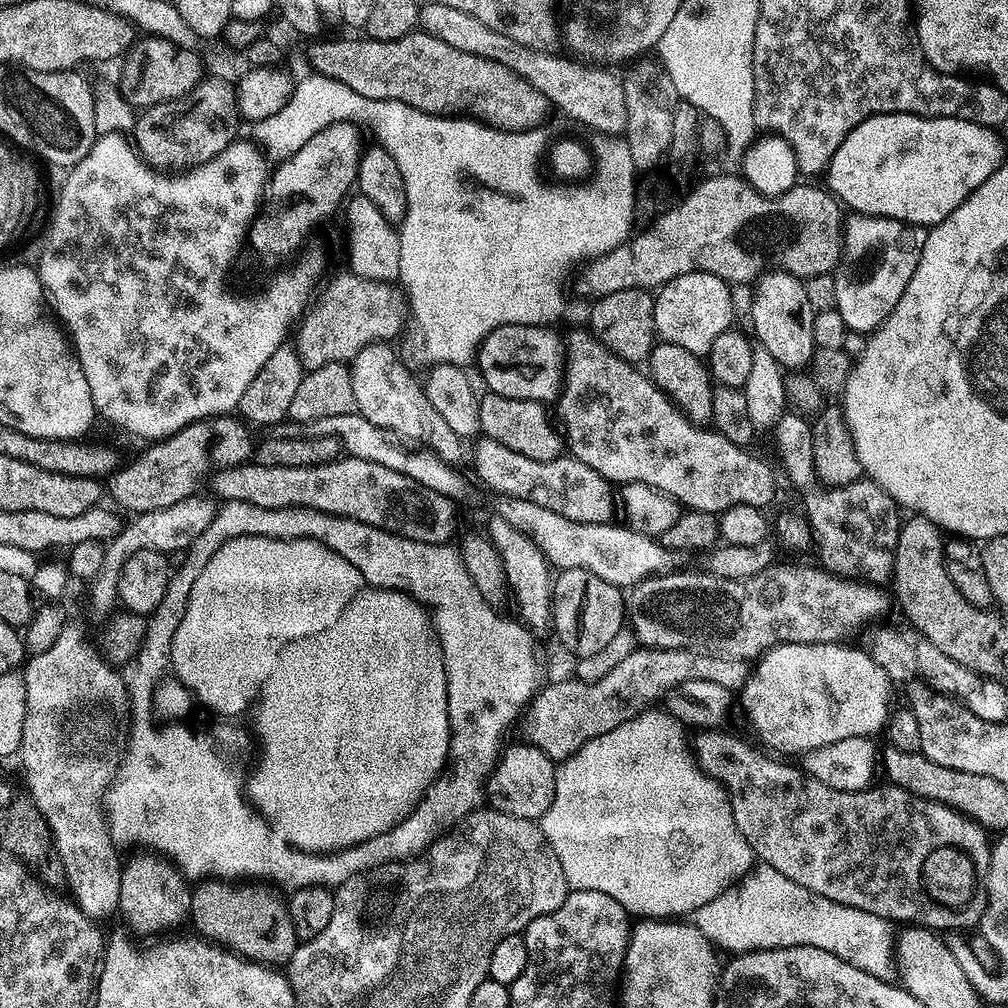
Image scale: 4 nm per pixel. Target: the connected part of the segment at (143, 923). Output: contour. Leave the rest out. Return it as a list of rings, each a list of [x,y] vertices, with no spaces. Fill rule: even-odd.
[[[144,854],[142,858],[136,858],[123,865],[120,874],[120,911],[128,923],[129,933],[137,932],[140,936],[156,936],[159,932],[168,932],[176,928],[180,923],[189,919],[192,910],[192,888],[189,881],[180,875],[176,866],[166,858],[159,858],[154,854]]]

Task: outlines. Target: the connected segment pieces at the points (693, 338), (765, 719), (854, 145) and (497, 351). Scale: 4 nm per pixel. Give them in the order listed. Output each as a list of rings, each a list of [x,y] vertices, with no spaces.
[[[687,272],[663,284],[652,302],[657,337],[665,344],[682,346],[690,354],[707,357],[718,334],[729,331],[732,324],[732,292],[729,281],[709,272]]]
[[[843,643],[839,644],[778,644],[775,648],[771,648],[770,651],[764,653],[763,656],[759,657],[759,660],[755,663],[753,672],[751,676],[744,681],[744,687],[739,689],[738,692],[738,704],[744,707],[744,712],[748,715],[748,720],[752,723],[753,728],[756,730],[757,734],[761,736],[762,739],[765,740],[766,743],[769,744],[772,748],[778,748],[780,750],[784,750],[786,752],[792,752],[794,750],[798,751],[798,754],[804,754],[808,752],[809,749],[822,747],[823,744],[838,742],[839,739],[850,738],[851,736],[865,736],[865,737],[875,737],[875,732],[885,727],[890,719],[890,707],[888,708],[888,695],[891,694],[892,688],[894,688],[893,681],[889,680],[888,675],[886,674],[886,670],[882,670],[882,666],[878,666],[878,662],[874,662],[874,658],[872,657],[871,651],[865,650],[864,652],[860,648],[848,648],[852,646],[845,646]]]
[[[891,112],[872,116],[862,122],[838,146],[838,154],[826,169],[827,187],[845,209],[862,216],[885,216],[907,224],[931,226],[940,224],[994,170],[1005,163],[1001,133],[994,128],[976,124],[972,120],[960,120],[956,116],[911,116],[908,112]]]
[[[507,324],[498,326],[480,344],[476,354],[475,367],[480,367],[480,376],[484,379],[485,389],[502,398],[519,400],[555,401],[564,386],[564,369],[566,367],[566,340],[556,333],[557,329],[543,324]]]

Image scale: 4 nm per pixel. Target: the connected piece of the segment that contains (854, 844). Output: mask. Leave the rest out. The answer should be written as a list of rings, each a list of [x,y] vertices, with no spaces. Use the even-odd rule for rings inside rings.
[[[704,730],[699,733],[700,736],[695,737],[694,751],[696,761],[703,768],[704,773],[719,780],[723,784],[724,789],[728,791],[729,801],[732,803],[734,820],[737,822],[738,830],[742,830],[742,837],[746,838],[746,842],[752,847],[752,853],[755,859],[761,864],[769,864],[774,866],[774,870],[778,870],[778,874],[786,874],[786,878],[790,878],[790,882],[798,882],[798,886],[802,886],[806,890],[810,890],[814,894],[818,894],[822,898],[830,898],[834,902],[838,902],[842,906],[850,906],[858,910],[866,910],[870,914],[878,914],[883,920],[889,922],[897,922],[896,920],[905,920],[903,923],[908,926],[923,926],[933,930],[944,930],[940,928],[954,928],[950,930],[964,930],[968,924],[968,920],[975,921],[978,916],[977,909],[972,906],[959,908],[956,904],[946,904],[942,900],[926,900],[926,894],[922,894],[922,890],[926,888],[926,866],[943,848],[954,850],[956,848],[972,848],[972,858],[977,865],[984,866],[988,862],[988,853],[990,851],[989,833],[981,828],[975,820],[956,812],[953,808],[948,808],[944,804],[939,804],[933,800],[923,800],[914,794],[910,794],[906,790],[897,788],[895,784],[885,783],[884,788],[876,788],[877,786],[869,786],[860,789],[857,792],[847,792],[846,790],[834,789],[825,782],[809,776],[803,767],[792,764],[783,764],[780,760],[767,760],[758,749],[752,744],[747,744],[738,736],[731,736],[725,730]]]

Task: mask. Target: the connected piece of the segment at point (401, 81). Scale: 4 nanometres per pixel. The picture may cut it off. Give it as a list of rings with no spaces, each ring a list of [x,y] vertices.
[[[423,30],[411,32],[390,42],[367,38],[323,40],[316,42],[321,44],[314,45],[308,52],[312,59],[311,71],[350,86],[350,90],[362,94],[362,98],[406,102],[406,106],[414,106],[414,110],[422,110],[431,116],[471,118],[497,128],[499,132],[529,132],[532,128],[541,127],[548,112],[550,113],[546,94],[538,94],[538,90],[534,90],[534,86],[530,86],[526,78],[514,74],[514,70],[506,70],[502,62],[478,58],[474,54],[466,54],[466,50],[454,50],[454,46]]]

